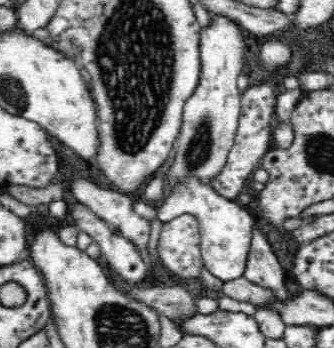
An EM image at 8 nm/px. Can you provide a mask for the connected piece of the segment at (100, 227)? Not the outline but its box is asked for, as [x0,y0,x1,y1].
[70,201,149,282]

